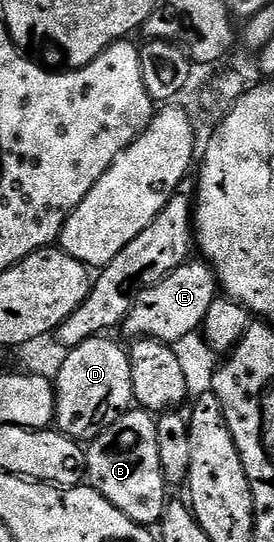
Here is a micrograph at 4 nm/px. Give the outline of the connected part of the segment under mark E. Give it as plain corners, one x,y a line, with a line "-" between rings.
192,259
135,297
129,314
123,319
121,332
130,338
160,340
173,345
190,332
198,333
202,329
203,319
216,297
215,271
202,259

